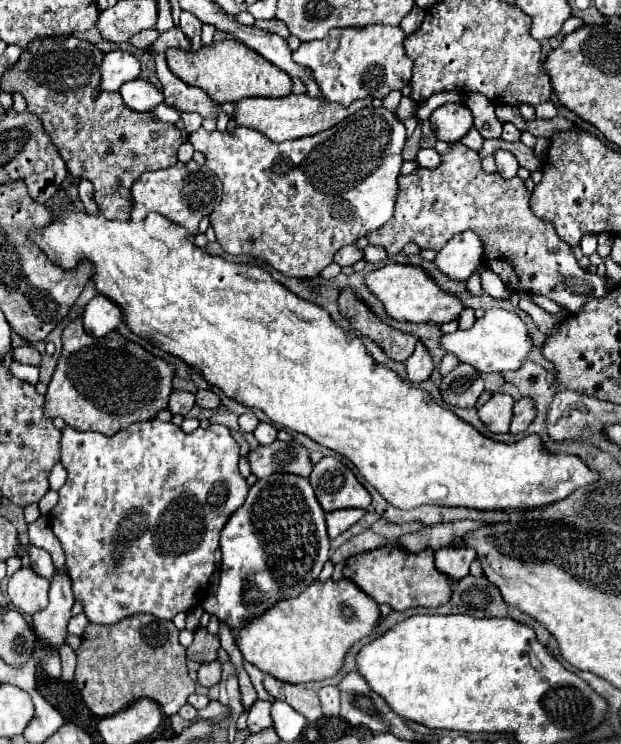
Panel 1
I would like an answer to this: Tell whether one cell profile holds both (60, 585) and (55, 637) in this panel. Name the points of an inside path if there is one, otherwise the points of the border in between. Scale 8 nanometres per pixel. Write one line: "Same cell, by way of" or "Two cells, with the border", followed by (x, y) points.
Same cell, by way of (55, 599), (57, 629)

